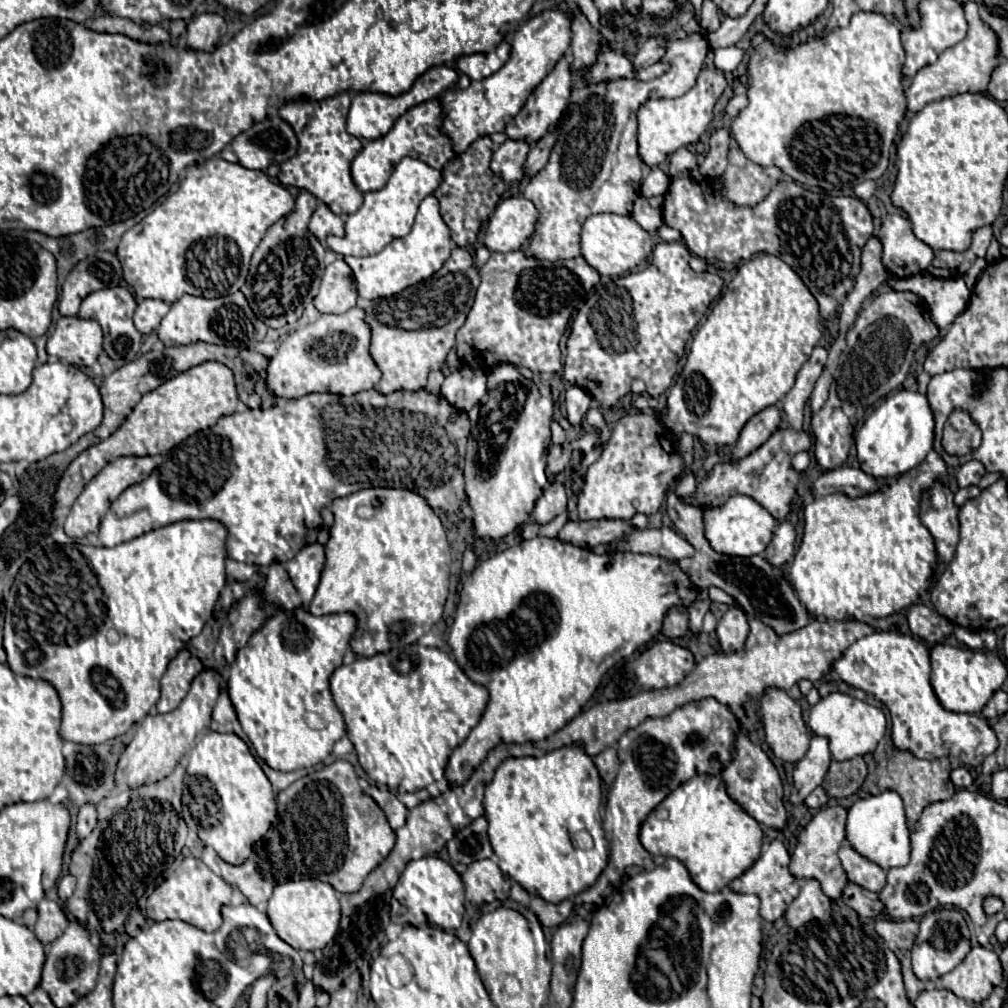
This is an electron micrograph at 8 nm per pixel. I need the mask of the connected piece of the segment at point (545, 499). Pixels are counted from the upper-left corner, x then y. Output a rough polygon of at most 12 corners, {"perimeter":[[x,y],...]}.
{"perimeter":[[552,483],[536,501],[532,517],[546,525],[566,511],[566,489]]}

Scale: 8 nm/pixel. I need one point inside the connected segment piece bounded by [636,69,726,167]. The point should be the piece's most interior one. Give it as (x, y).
(664, 125)

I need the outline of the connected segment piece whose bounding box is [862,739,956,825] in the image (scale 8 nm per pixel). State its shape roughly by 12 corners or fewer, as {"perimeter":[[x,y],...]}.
{"perimeter":[[880,743],[864,793],[896,791],[914,825],[956,791],[948,757],[918,759]]}

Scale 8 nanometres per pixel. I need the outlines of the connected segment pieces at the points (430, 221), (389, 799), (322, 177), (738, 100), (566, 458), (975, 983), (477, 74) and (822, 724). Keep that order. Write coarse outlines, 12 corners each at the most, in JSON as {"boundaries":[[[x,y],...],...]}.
{"boundaries":[[[438,199],[376,255],[344,257],[360,297],[392,297],[434,275],[454,241]],[[362,781],[392,829],[406,823],[408,809],[388,791]],[[350,95],[298,97],[278,109],[298,153],[284,185],[336,215],[364,197],[350,177],[362,141],[346,131]],[[734,95],[726,113],[734,117],[748,103],[746,95]],[[548,447],[546,473],[560,473],[570,463],[570,449]],[[972,947],[942,975],[960,999],[982,1003],[1002,983],[992,949]],[[502,41],[490,53],[472,53],[458,59],[458,71],[470,79],[486,79],[510,57]],[[846,693],[812,705],[806,725],[834,761],[872,753],[884,713]]]}

